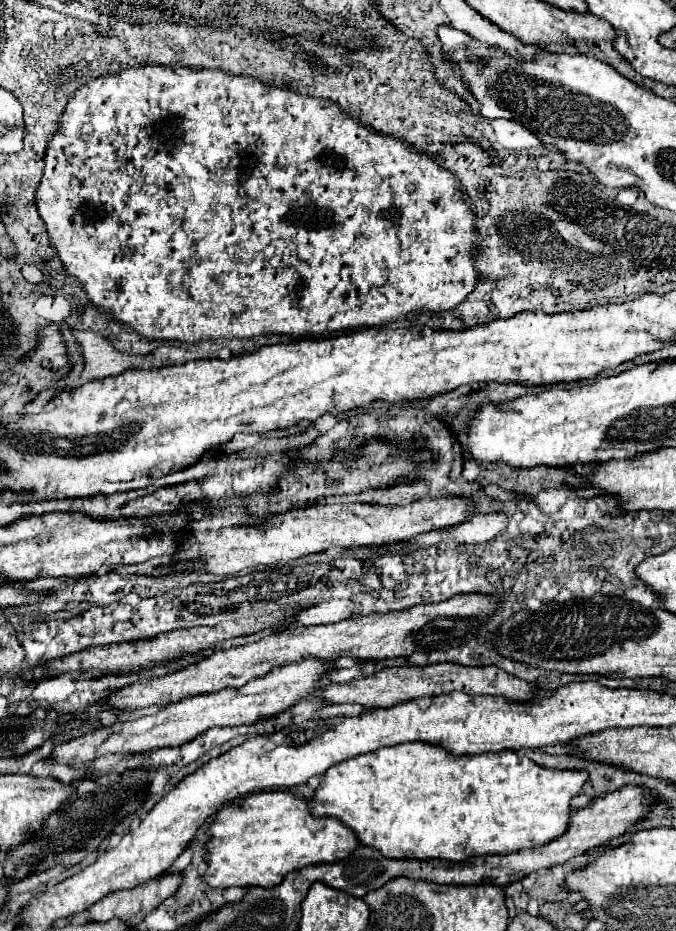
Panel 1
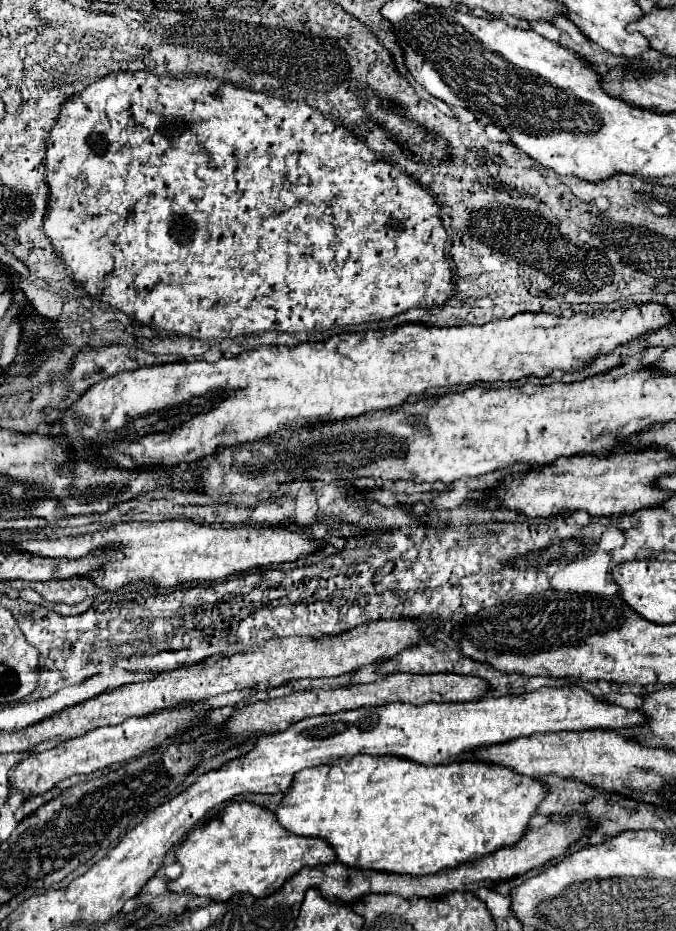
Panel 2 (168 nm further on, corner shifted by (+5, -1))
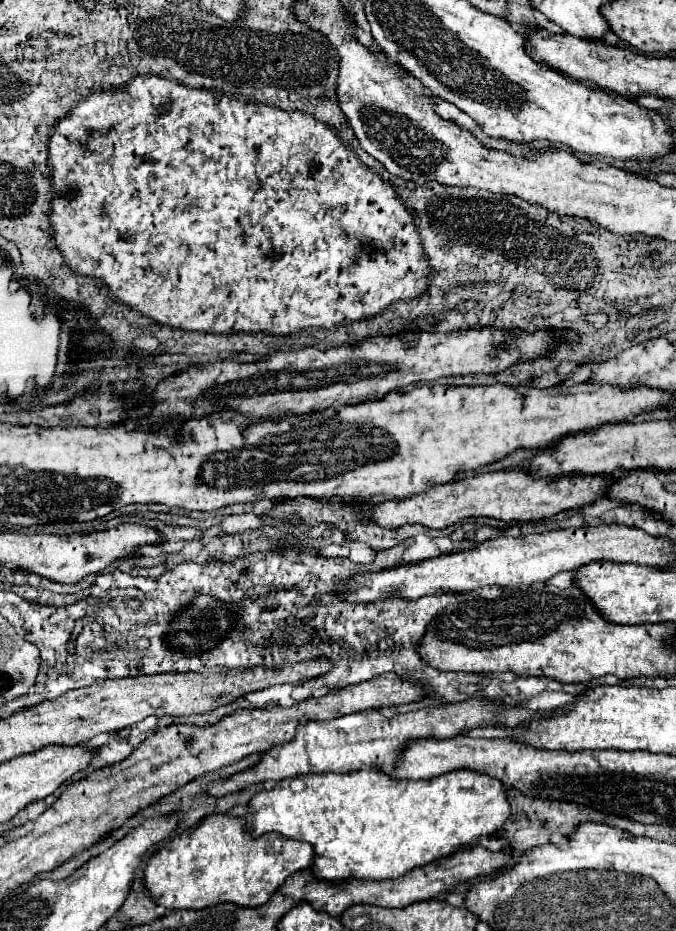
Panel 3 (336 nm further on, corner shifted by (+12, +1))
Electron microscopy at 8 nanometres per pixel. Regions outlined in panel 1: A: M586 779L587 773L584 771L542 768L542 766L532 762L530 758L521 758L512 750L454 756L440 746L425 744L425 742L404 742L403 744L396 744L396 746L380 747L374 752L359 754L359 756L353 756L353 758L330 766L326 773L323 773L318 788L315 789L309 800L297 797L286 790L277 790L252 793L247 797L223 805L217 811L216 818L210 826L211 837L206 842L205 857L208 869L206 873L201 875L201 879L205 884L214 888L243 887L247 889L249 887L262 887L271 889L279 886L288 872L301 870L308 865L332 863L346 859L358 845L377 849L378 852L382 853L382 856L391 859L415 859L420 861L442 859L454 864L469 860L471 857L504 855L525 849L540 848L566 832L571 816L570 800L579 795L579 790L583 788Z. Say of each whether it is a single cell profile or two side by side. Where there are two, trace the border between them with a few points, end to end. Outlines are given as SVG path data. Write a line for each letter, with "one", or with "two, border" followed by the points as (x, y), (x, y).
A: two, border (308, 800), (309, 812), (314, 817), (329, 816), (336, 818), (351, 830), (359, 844)

